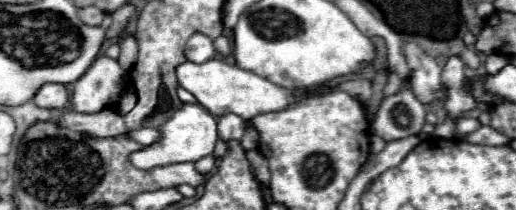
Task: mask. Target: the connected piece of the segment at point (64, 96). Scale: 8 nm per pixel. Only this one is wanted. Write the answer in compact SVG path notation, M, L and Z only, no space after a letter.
M48 83L44 85L32 99L38 107L44 107L44 109L56 109L56 111L62 111L70 105L70 99L68 99L68 89L64 85L58 85L58 83Z

